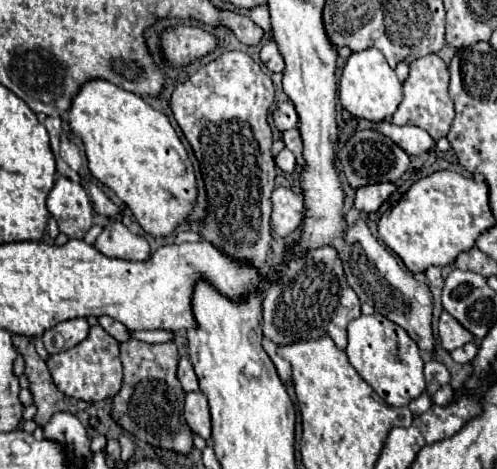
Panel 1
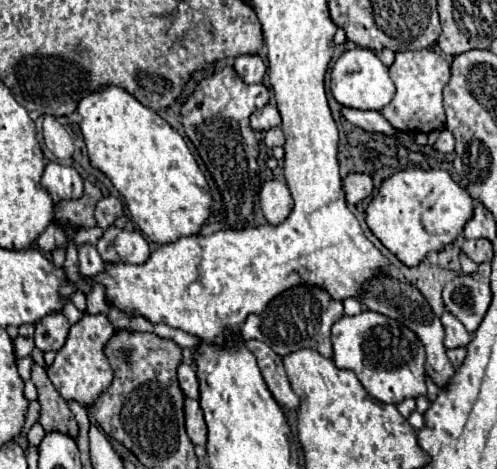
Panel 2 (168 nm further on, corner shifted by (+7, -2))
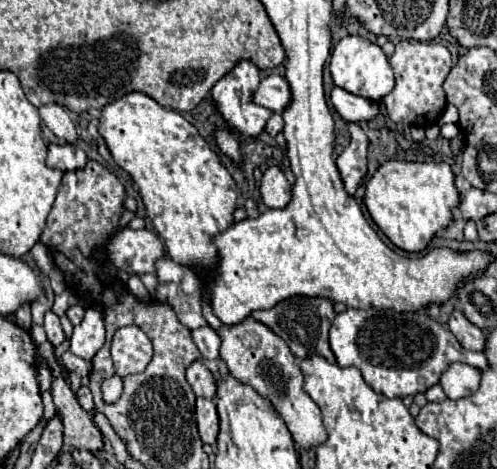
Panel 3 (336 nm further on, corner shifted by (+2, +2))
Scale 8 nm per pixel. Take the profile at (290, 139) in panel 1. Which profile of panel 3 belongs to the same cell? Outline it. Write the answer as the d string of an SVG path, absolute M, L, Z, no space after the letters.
M273 112L273 114L271 114L271 118L267 120L265 132L267 132L269 136L277 136L281 130L283 130L283 118L281 118L281 114Z

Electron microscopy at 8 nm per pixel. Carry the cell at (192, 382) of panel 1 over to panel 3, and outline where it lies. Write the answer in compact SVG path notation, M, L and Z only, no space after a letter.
M195 360L187 368L187 380L189 380L189 384L191 384L191 388L193 388L193 392L197 396L215 398L215 394L217 394L217 382L215 382L213 374L199 360Z

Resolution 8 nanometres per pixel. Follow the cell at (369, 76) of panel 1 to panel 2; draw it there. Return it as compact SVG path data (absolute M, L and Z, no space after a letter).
M368 48L346 50L332 68L332 96L338 104L356 110L382 110L394 96L394 82L388 76L388 68L378 60L378 56Z

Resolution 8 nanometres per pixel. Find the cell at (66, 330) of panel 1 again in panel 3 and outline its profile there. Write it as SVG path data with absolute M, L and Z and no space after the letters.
M51 310L45 314L45 332L47 332L47 338L49 338L49 342L51 342L53 346L59 346L59 344L65 340L63 328L61 328L61 324L59 324L59 316L53 314Z

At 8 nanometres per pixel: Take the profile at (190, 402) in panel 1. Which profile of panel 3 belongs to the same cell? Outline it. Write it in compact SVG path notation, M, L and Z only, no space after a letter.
M197 398L197 426L199 426L199 436L203 444L215 444L217 434L219 434L219 414L215 408L213 400L207 398Z

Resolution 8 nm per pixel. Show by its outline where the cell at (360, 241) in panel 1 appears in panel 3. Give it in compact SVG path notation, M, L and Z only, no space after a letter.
M451 364L441 376L441 388L451 400L465 398L481 386L481 370L469 364Z

